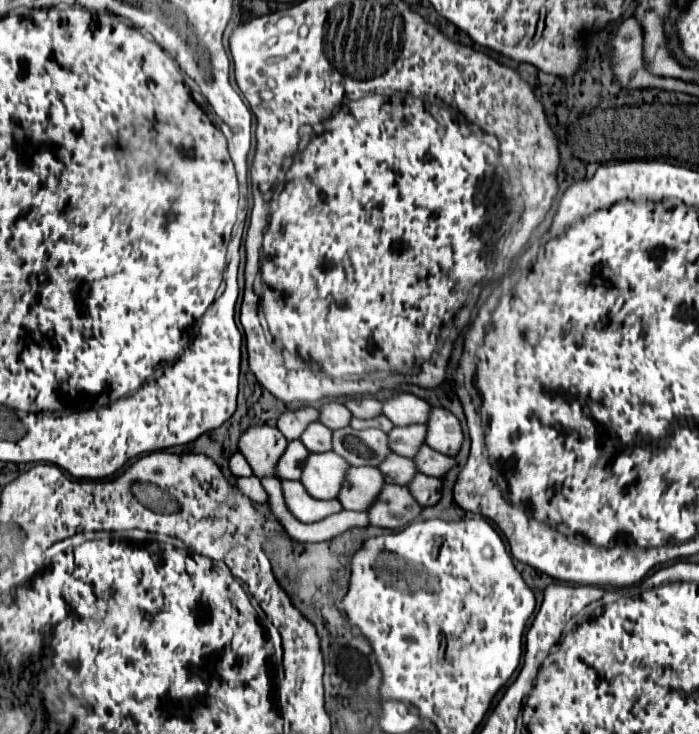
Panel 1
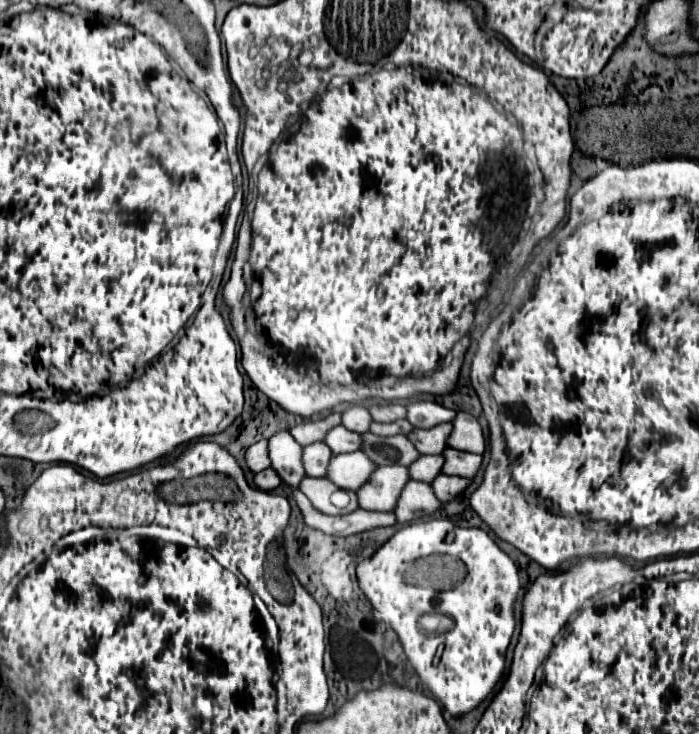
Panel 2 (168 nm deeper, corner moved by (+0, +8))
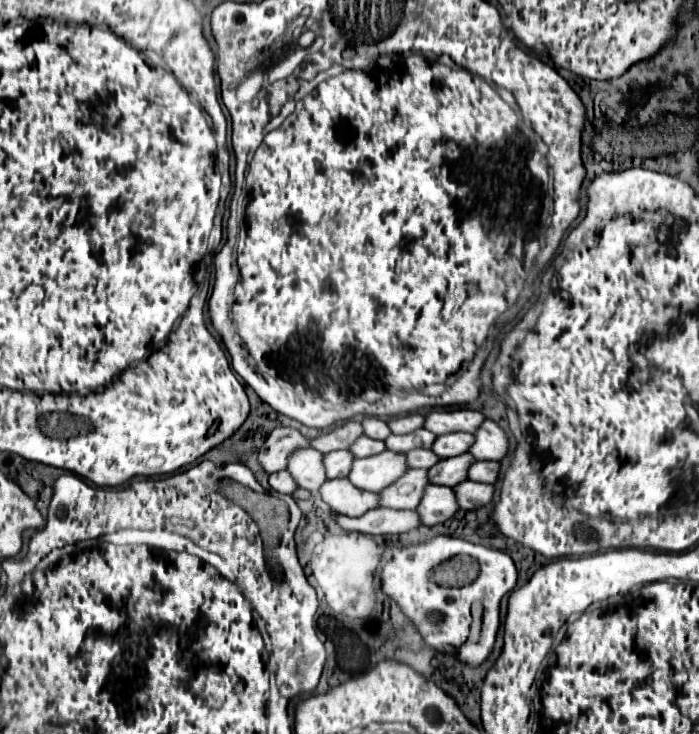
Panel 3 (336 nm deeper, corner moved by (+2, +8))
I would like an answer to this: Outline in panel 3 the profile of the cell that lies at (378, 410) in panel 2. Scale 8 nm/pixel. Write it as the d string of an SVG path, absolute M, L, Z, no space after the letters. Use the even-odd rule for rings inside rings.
M414 412L414 414L402 416L402 418L388 420L388 426L392 428L394 434L410 434L410 432L414 432L414 430L418 430L418 428L424 428L424 422L426 422L424 414Z

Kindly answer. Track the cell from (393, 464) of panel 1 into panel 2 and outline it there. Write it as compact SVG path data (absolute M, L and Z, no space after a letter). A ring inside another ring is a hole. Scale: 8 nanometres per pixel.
M420 456L418 460L414 460L408 466L410 478L414 480L422 480L422 482L432 482L442 468L442 456Z

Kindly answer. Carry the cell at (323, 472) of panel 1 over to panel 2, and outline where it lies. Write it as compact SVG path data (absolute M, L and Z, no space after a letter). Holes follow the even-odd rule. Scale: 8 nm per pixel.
M346 452L346 454L332 454L328 462L326 478L332 480L338 488L344 490L358 490L368 478L376 464L362 456L362 452Z

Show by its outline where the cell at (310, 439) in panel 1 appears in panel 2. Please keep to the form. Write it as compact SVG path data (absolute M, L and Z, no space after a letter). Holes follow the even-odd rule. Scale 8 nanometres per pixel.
M334 426L326 432L324 444L332 450L332 452L352 452L358 450L358 434L342 428L342 426Z

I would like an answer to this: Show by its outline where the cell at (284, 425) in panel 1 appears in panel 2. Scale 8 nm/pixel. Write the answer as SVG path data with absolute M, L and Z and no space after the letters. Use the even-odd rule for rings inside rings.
M332 412L328 414L326 418L320 418L320 420L304 420L302 424L294 424L290 428L290 434L294 436L294 440L302 446L310 444L310 442L316 442L316 440L322 440L324 434L332 428L340 424L340 414L338 412Z

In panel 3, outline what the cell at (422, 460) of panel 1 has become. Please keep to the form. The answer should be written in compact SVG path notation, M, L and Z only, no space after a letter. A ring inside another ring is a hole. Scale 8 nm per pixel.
M478 462L472 464L468 470L468 478L474 482L486 482L486 484L496 484L500 474L500 462Z

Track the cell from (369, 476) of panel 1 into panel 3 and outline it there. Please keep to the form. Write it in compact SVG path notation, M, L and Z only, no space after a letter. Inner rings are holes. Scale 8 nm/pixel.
M408 470L404 478L400 478L392 488L386 488L380 492L380 498L384 500L384 508L396 508L396 510L414 510L418 508L428 480L428 470Z

